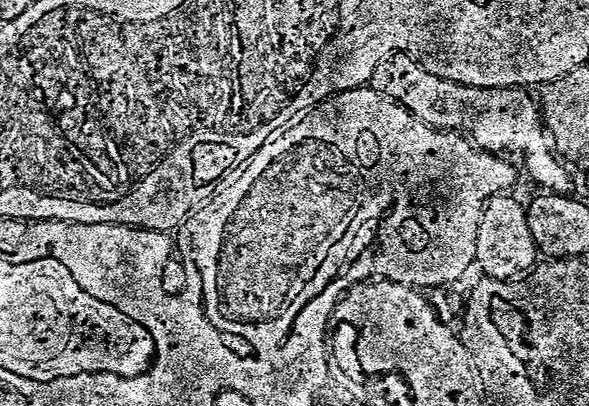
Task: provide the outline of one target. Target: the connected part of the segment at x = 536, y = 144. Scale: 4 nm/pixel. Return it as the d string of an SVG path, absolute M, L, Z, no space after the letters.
M399 54L387 56L385 60L378 62L378 70L374 70L370 87L378 94L389 96L394 103L401 104L429 128L461 133L471 143L473 140L477 149L488 154L521 156L529 178L534 183L541 184L544 187L541 189L552 194L568 194L573 191L567 170L556 161L557 153L550 147L541 105L535 95L531 96L528 88L475 88L455 84L446 78L430 74L414 58Z

